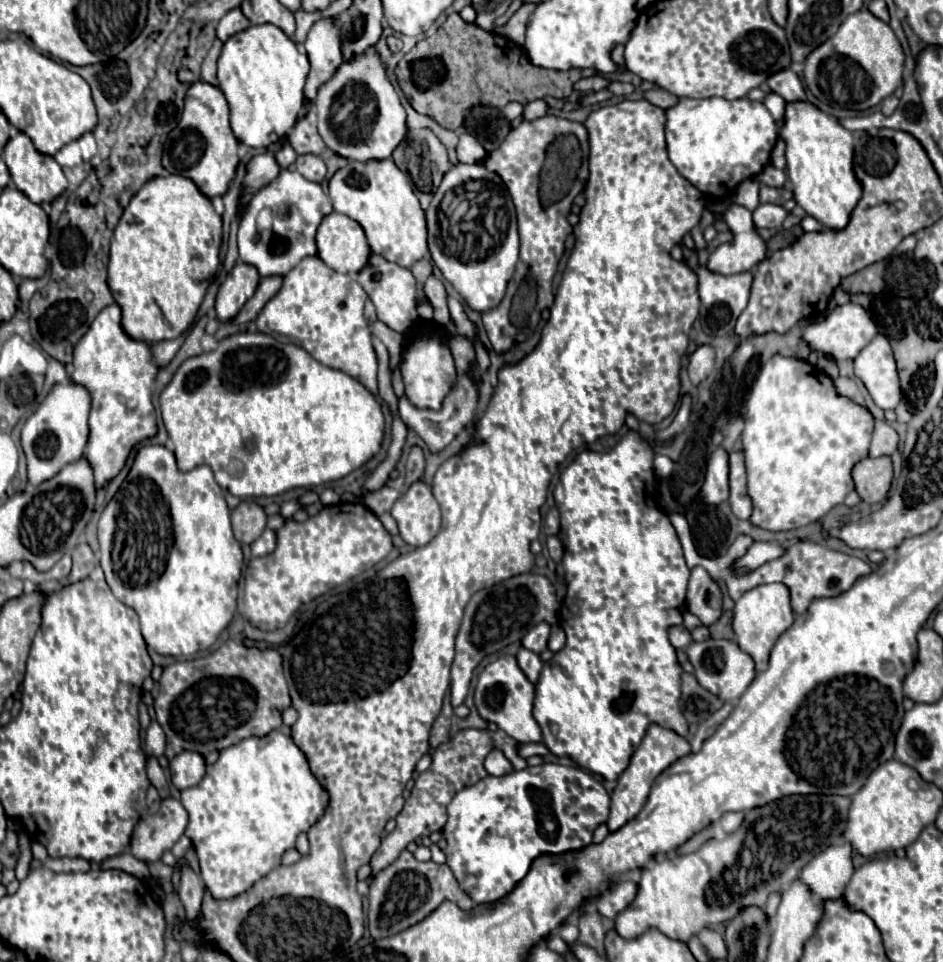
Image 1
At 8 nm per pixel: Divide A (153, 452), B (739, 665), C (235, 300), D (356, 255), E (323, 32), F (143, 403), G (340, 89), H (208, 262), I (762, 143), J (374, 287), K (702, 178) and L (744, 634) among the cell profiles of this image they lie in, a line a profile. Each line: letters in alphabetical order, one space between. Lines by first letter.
A
B
C
D
E
F
G
H
I K
J
L

